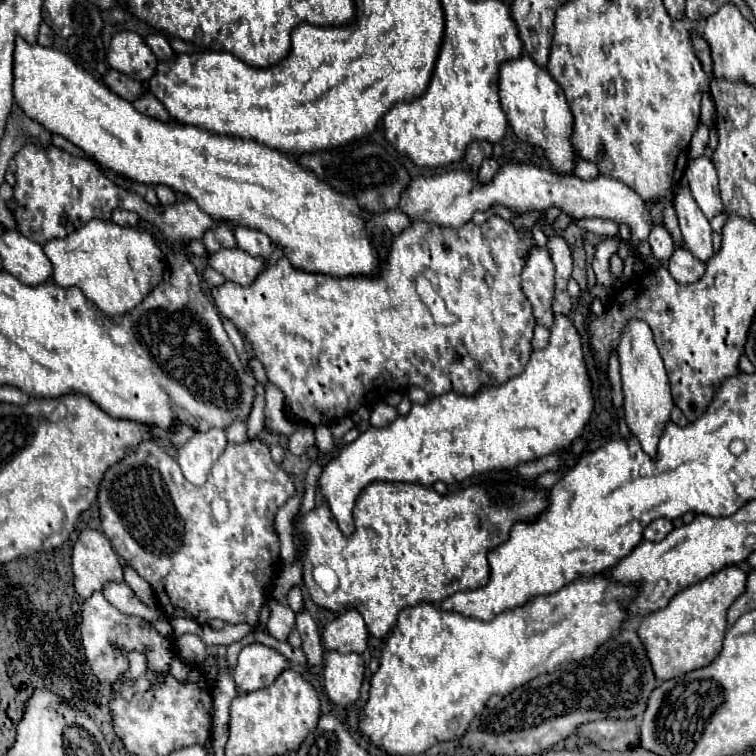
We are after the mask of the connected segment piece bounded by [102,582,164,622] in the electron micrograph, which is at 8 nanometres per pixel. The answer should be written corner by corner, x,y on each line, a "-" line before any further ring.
108,582
104,588
102,588
102,594
104,598
114,606
118,608
122,614
130,614
130,616
138,616
138,618
144,618
146,622
152,622
156,618
162,618
162,610
158,608
148,608
146,604
142,604
138,600
138,596
128,588
126,582

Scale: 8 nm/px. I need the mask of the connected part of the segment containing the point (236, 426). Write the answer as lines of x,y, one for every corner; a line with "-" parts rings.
236,420
228,430
226,430
226,438
230,444
244,444
246,438
246,422

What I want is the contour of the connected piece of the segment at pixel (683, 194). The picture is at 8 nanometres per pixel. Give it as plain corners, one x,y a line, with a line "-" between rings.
682,180
682,188
676,196
674,210
678,216
684,248
690,250
698,260
706,262
714,254
714,250
712,250
712,228
710,228
708,218
698,208
696,200
692,200
686,180

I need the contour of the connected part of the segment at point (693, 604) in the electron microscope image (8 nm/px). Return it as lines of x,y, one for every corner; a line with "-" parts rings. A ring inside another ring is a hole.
738,566
722,568
692,588
684,588
684,592
678,592
666,608
656,610
642,620
638,636
658,680
670,680
684,672
704,668
720,654
726,632
726,610
732,600
744,592
744,584
746,574

